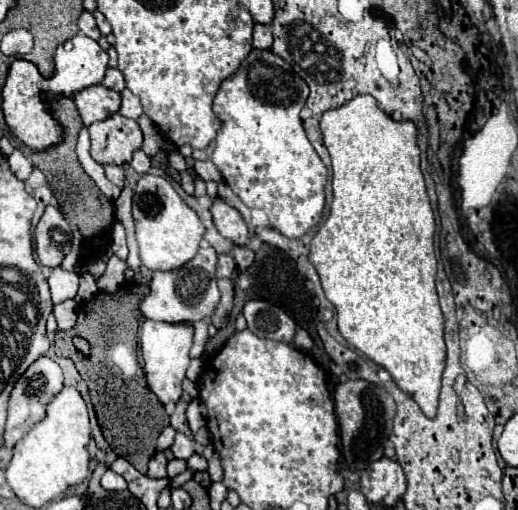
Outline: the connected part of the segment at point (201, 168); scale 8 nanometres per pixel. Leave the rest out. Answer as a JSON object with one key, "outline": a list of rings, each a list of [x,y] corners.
{"outline":[[[208,159],[208,161],[196,161],[194,163],[194,171],[196,171],[196,175],[200,175],[204,181],[210,181],[210,179],[214,179],[214,181],[220,181],[222,177],[220,177],[220,171],[216,169],[216,165]]]}

